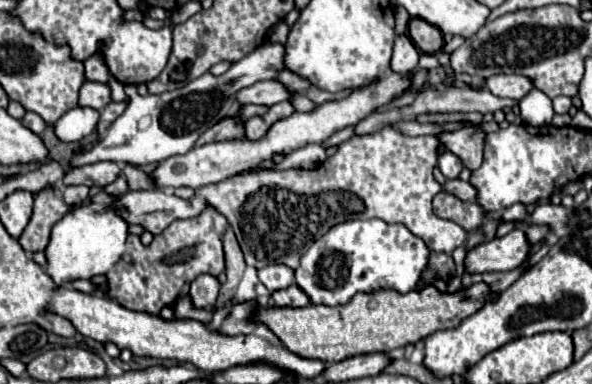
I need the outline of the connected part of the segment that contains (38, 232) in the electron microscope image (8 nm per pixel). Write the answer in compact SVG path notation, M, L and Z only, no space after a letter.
M59 188L37 192L33 216L19 236L21 248L29 254L43 252L47 248L47 242L51 240L51 226L55 226L55 222L59 222L59 218L63 218L67 210L69 206L63 202L63 194Z

